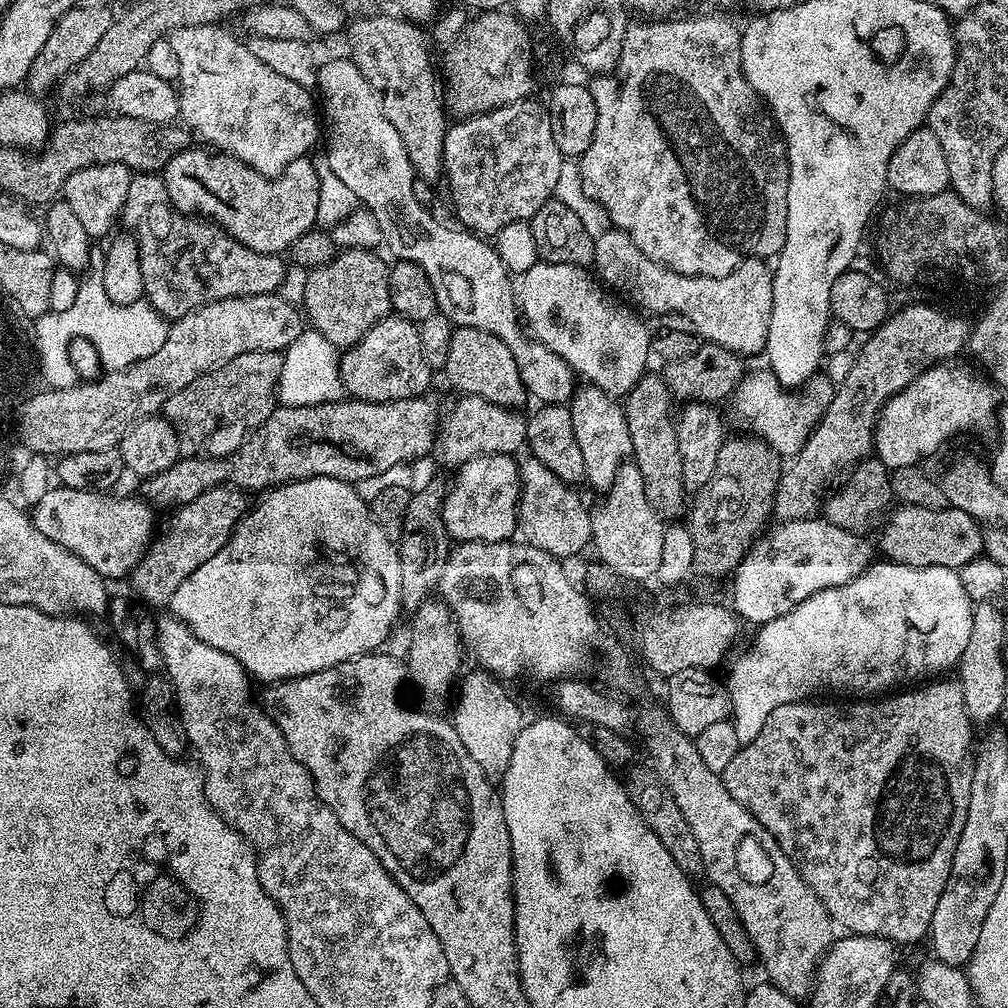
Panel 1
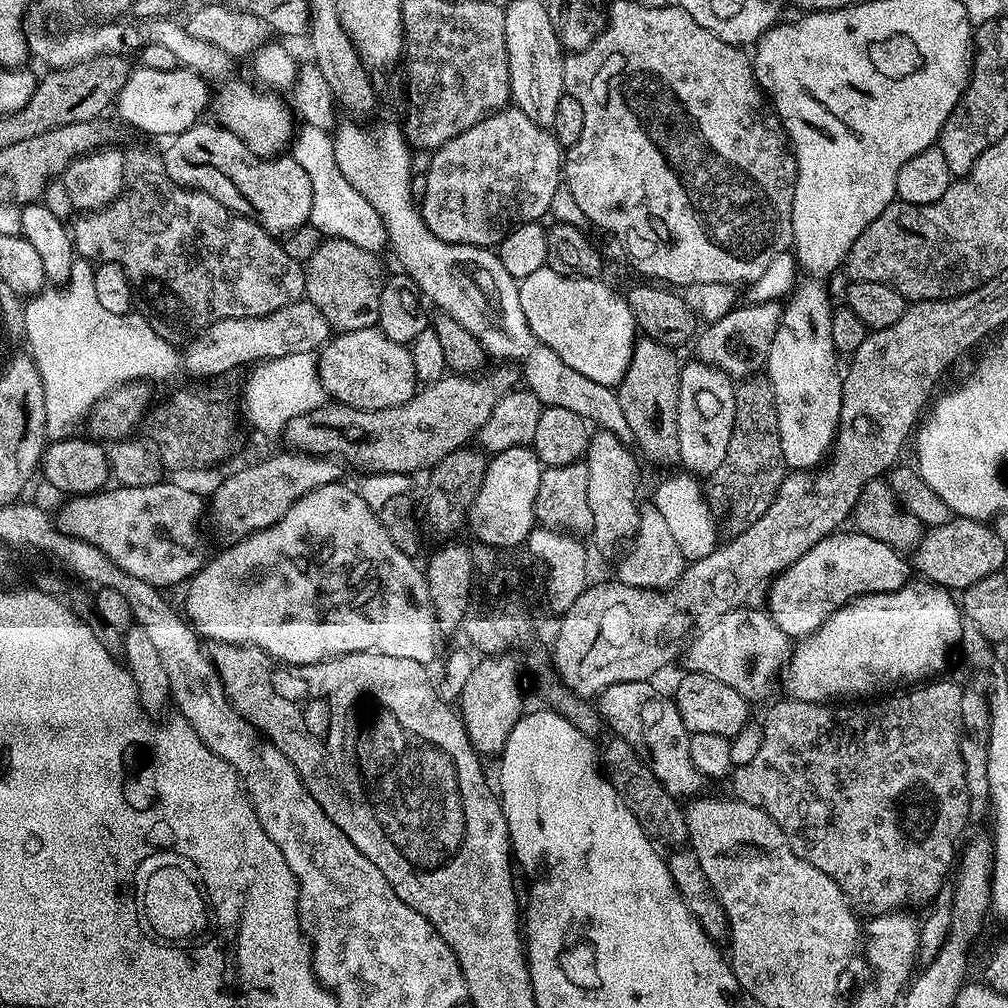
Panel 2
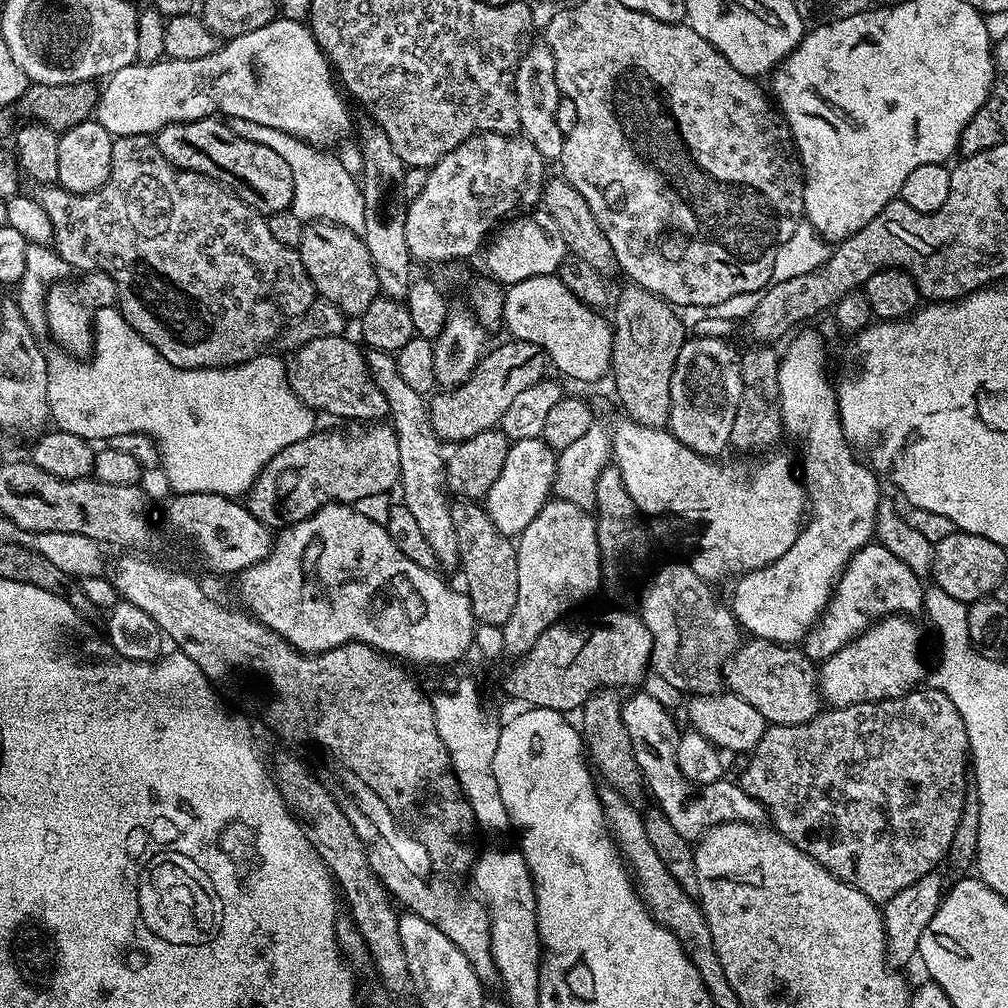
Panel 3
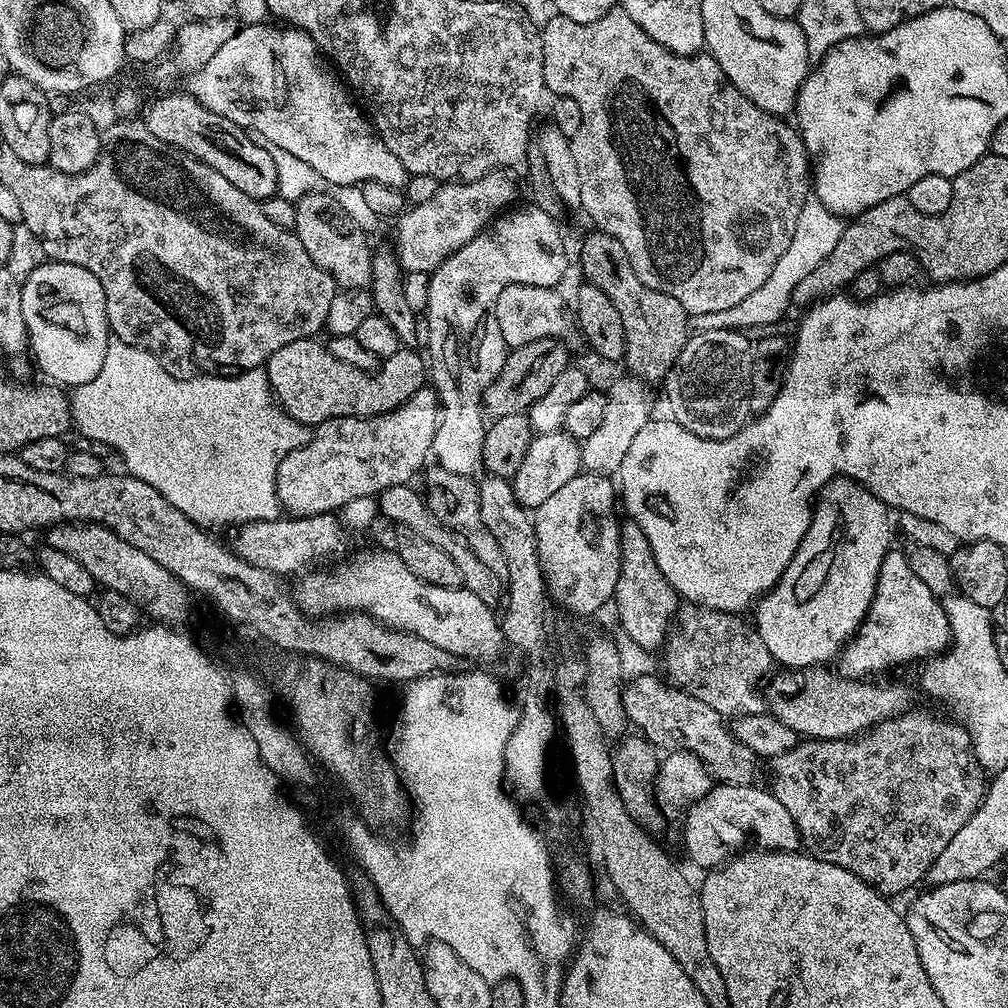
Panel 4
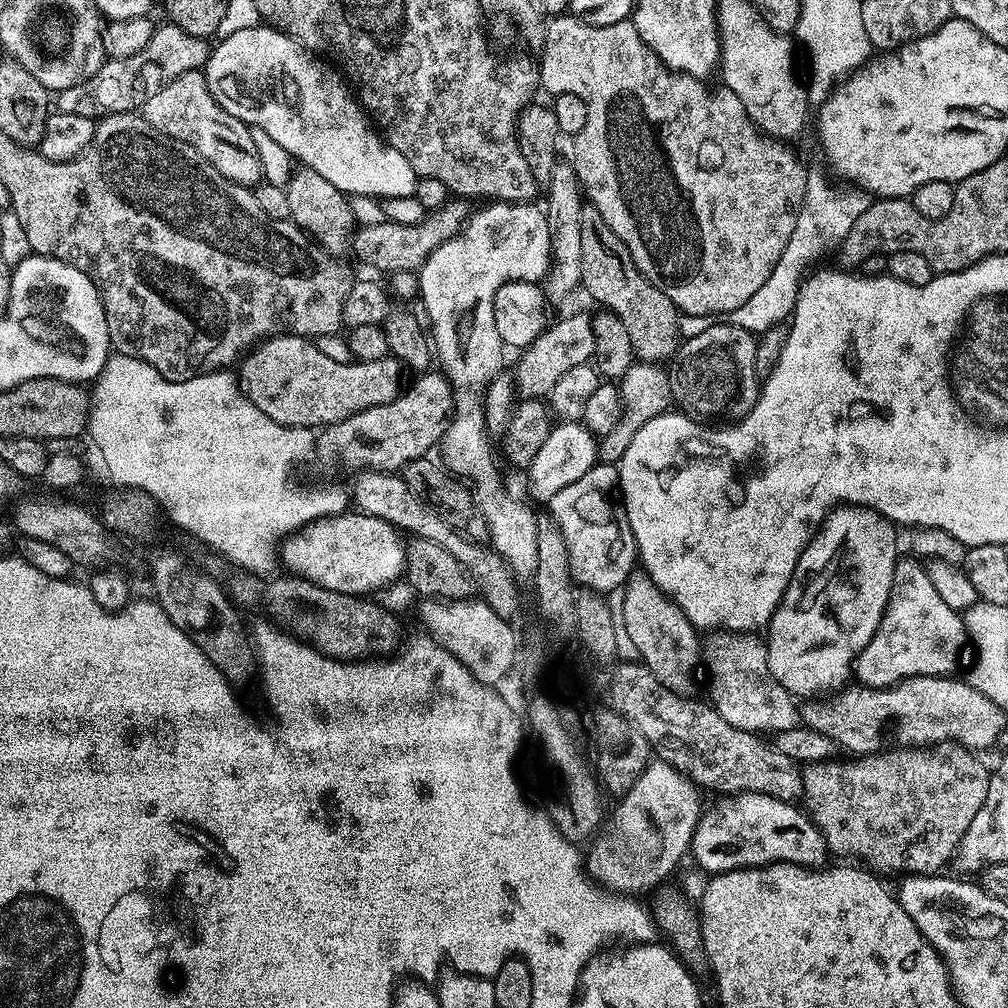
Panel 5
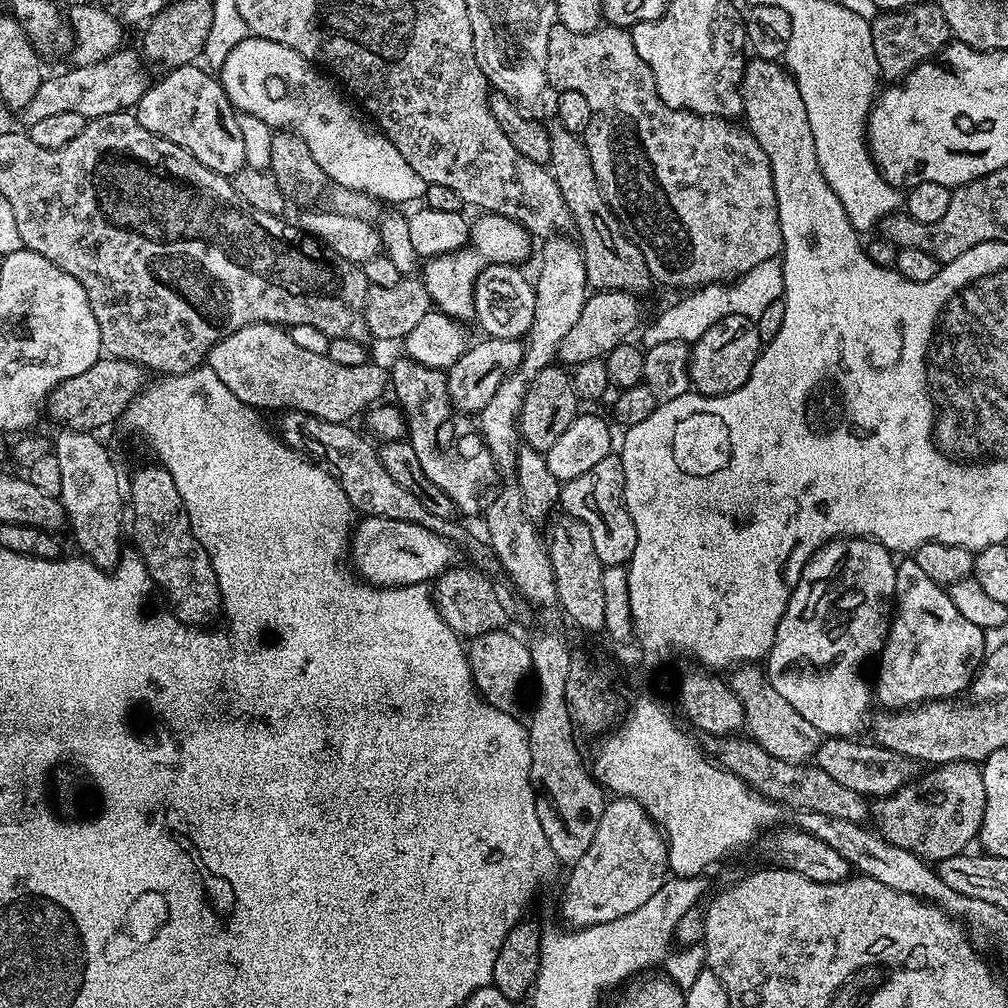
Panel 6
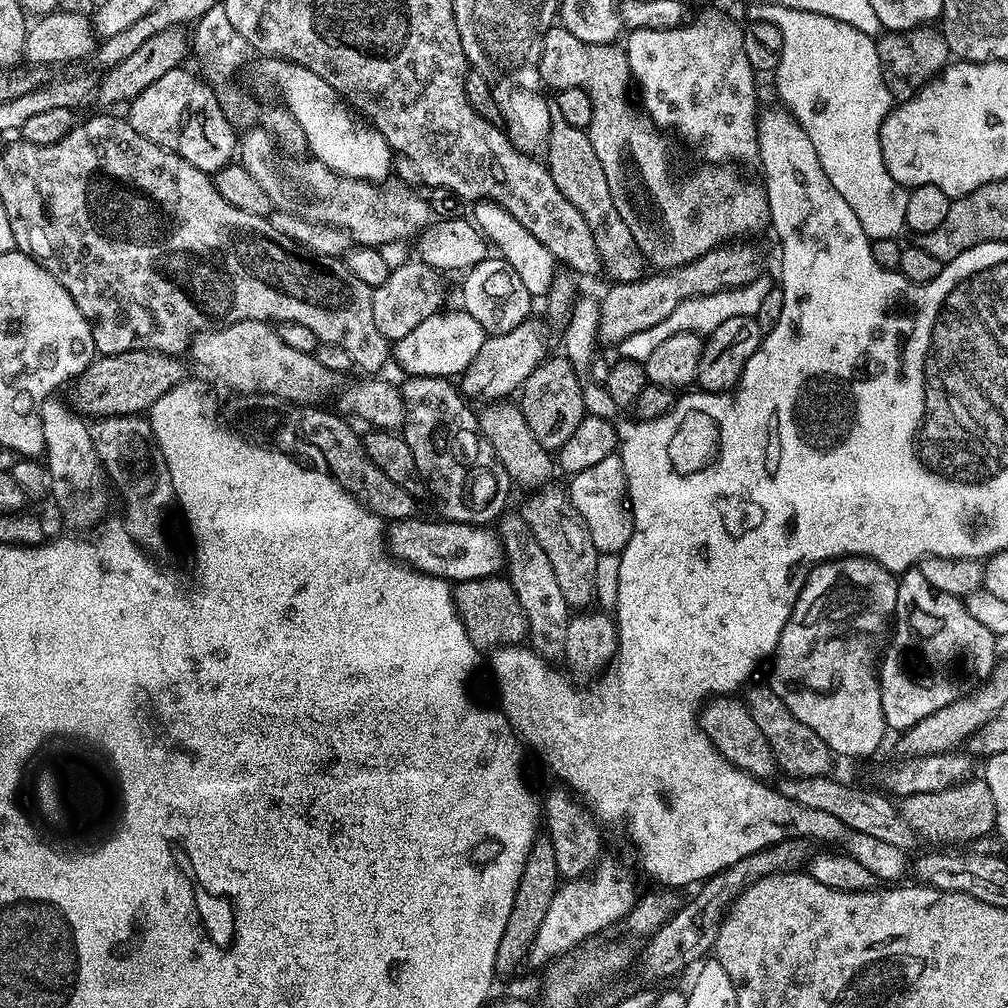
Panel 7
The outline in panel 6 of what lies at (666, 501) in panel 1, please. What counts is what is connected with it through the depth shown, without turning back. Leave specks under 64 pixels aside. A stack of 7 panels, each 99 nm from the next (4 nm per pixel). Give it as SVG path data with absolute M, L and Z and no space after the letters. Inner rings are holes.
M559 126L551 129L549 138L552 143L550 171L572 215L574 232L576 228L575 235L584 252L589 285L596 290L633 294L641 294L648 287L653 287L654 281L646 266L646 258L642 258L642 250L638 250L631 238L624 235L624 227L610 210L598 186L598 178L594 174L594 166L590 166L590 154L583 139L577 133Z

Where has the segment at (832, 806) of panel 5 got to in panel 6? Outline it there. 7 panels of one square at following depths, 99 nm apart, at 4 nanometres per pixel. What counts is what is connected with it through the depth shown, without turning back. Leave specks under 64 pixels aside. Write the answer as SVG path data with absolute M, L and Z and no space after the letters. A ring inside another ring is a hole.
M963 760L949 764L935 765L928 773L921 775L915 782L908 783L892 796L877 799L874 804L875 827L884 839L894 846L902 846L902 850L910 850L919 860L939 862L946 858L954 858L963 853L968 843L975 841L980 834L982 818L986 810L986 786L984 774L979 763Z

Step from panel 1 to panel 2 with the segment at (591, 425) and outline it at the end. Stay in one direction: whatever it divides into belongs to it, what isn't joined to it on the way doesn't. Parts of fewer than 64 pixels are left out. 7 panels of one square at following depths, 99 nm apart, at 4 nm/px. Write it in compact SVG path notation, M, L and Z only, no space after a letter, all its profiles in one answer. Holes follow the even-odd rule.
M596 430L591 433L590 443L586 449L588 465L586 494L590 498L590 514L592 515L590 536L596 539L596 548L600 552L618 551L619 553L635 537L636 528L640 525L641 505L636 504L636 460L632 457L631 450L624 444L627 443L612 432Z

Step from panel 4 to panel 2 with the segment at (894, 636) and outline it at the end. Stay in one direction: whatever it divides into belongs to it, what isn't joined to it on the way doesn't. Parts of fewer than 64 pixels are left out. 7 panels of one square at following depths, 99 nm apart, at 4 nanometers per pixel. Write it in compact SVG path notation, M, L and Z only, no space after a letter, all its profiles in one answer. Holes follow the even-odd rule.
M837 530L831 536L823 536L783 573L782 578L792 585L781 586L780 596L772 600L771 611L780 612L775 622L785 633L800 632L801 637L811 636L837 608L844 607L849 600L867 596L869 592L893 592L909 583L909 561L907 564L897 549L861 532L844 531Z

